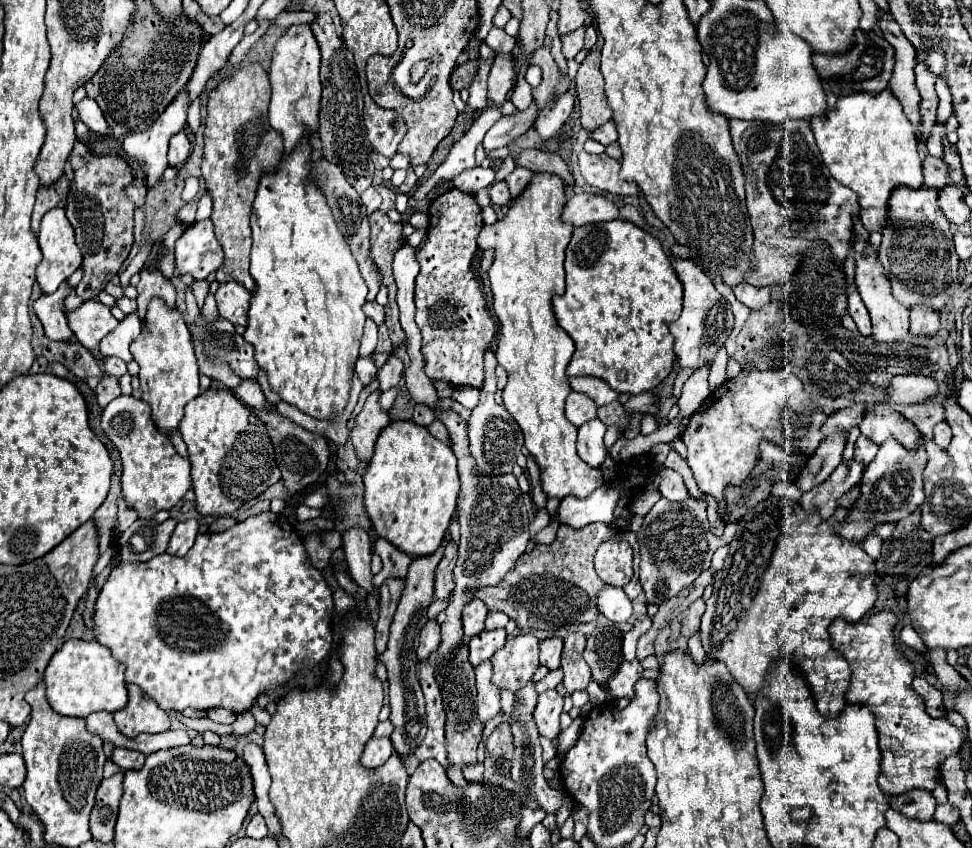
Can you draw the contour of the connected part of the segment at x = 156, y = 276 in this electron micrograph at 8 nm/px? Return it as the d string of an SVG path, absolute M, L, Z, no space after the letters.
M143 269L139 271L139 283L137 283L137 315L145 317L147 305L153 297L163 297L169 307L175 307L175 287L171 281L167 281L159 269Z

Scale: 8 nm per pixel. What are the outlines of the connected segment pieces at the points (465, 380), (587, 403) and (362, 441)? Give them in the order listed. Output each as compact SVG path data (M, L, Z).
M449 189L447 193L433 199L429 205L429 231L425 243L417 249L415 259L421 265L421 273L417 275L415 287L415 303L417 303L417 325L423 333L423 355L425 355L425 373L427 377L443 379L455 387L469 385L479 387L483 383L483 353L491 347L495 337L495 323L489 317L485 307L485 295L481 291L479 281L471 273L471 261L477 251L477 235L483 227L481 207L477 205L471 193L463 193L459 189Z
M571 393L565 401L565 415L575 427L581 427L585 421L595 419L595 413L597 405L589 397L583 397L583 393Z
M381 391L369 393L365 407L355 419L355 425L351 429L351 441L361 461L369 461L373 457L375 441L379 433L389 425L389 413L381 409L379 397L381 397Z

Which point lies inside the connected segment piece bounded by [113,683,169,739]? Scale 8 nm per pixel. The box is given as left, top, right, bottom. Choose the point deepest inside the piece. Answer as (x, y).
(142, 715)

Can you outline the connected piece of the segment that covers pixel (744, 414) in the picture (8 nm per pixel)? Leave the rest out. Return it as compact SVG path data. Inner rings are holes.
M751 363L731 381L723 383L717 391L713 391L705 403L691 415L687 429L683 431L681 439L687 447L687 465L693 471L693 477L699 485L699 489L705 495L711 495L717 501L717 515L725 523L725 489L727 487L739 487L753 471L753 467L759 463L759 443L771 441L787 451L803 449L801 453L805 457L811 457L819 443L825 439L821 433L821 427L825 425L827 415L815 405L815 401L807 399L807 393L803 389L803 383L799 377L795 377L789 369L775 369L775 371L757 371ZM783 407L787 407L787 425L781 423L783 419Z

